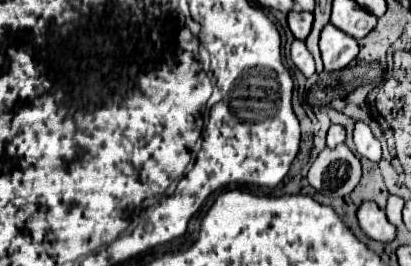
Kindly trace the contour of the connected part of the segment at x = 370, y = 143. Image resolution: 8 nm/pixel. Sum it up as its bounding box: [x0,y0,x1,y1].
[354,121,382,161]

